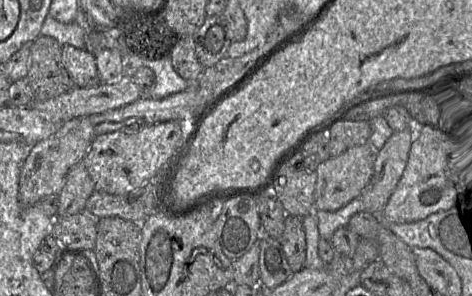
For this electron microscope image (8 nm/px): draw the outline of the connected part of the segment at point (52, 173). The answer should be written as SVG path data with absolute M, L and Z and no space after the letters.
M78 117L63 123L50 137L32 146L30 154L26 158L19 176L18 199L22 206L30 207L50 195L58 195L65 185L65 179L69 170L82 162L88 154L95 138L95 130L88 117Z

